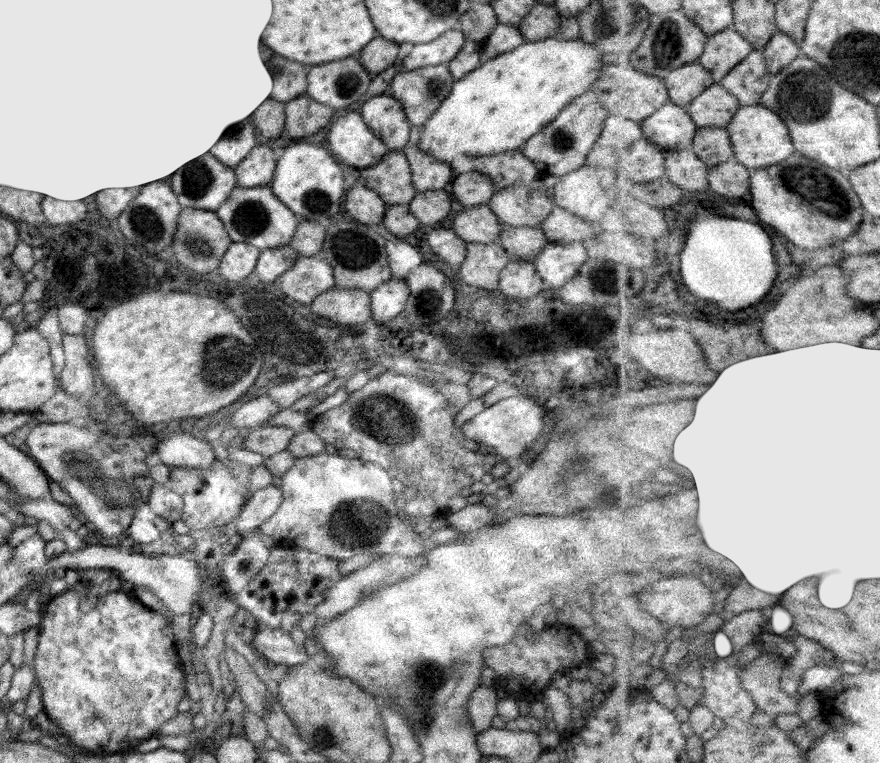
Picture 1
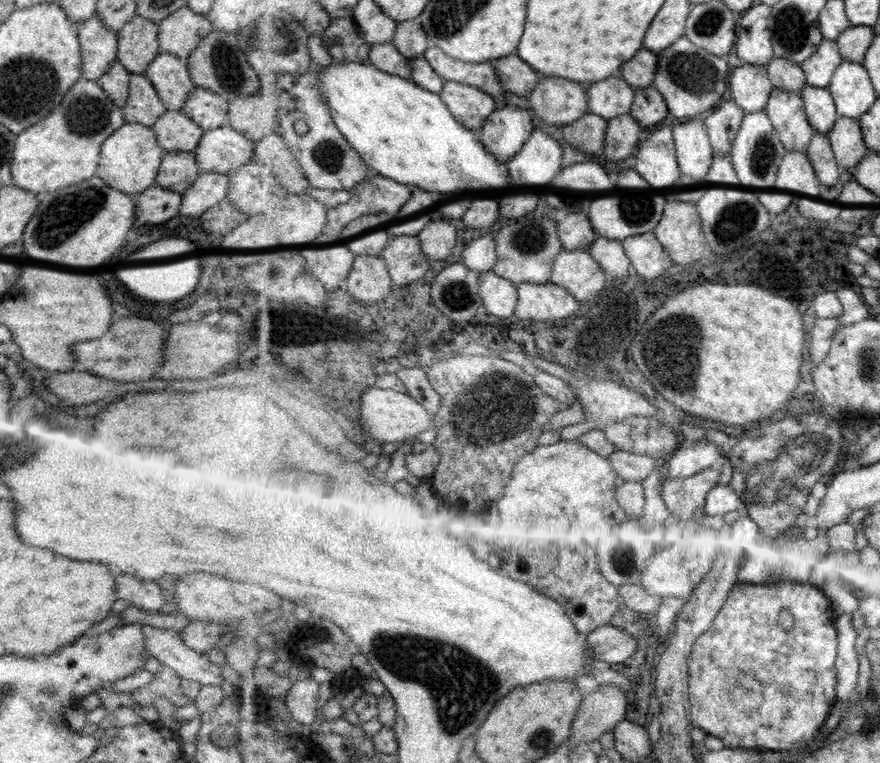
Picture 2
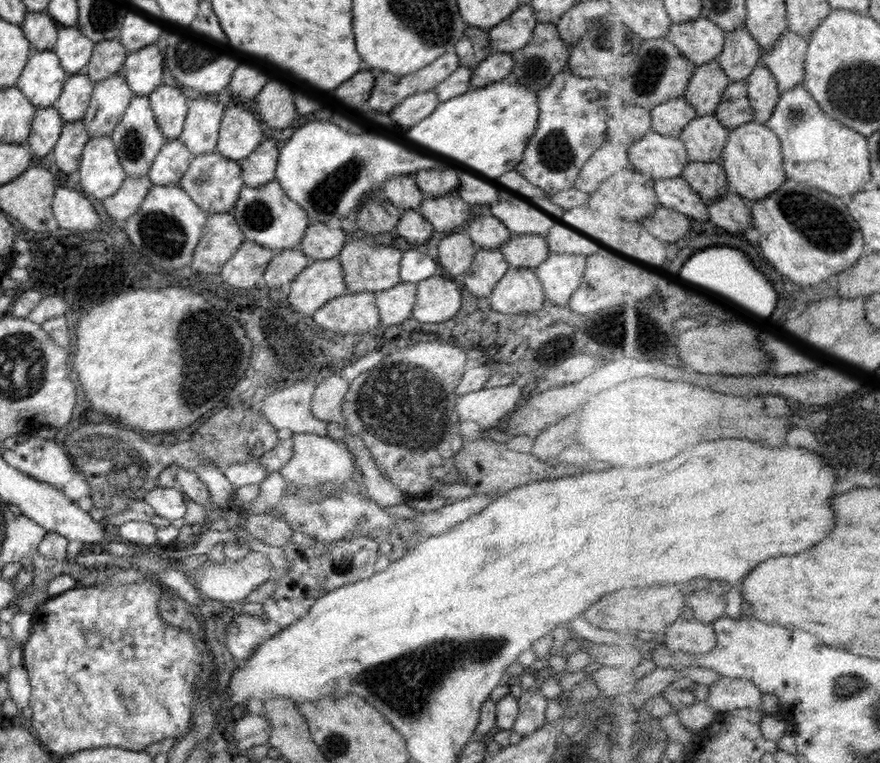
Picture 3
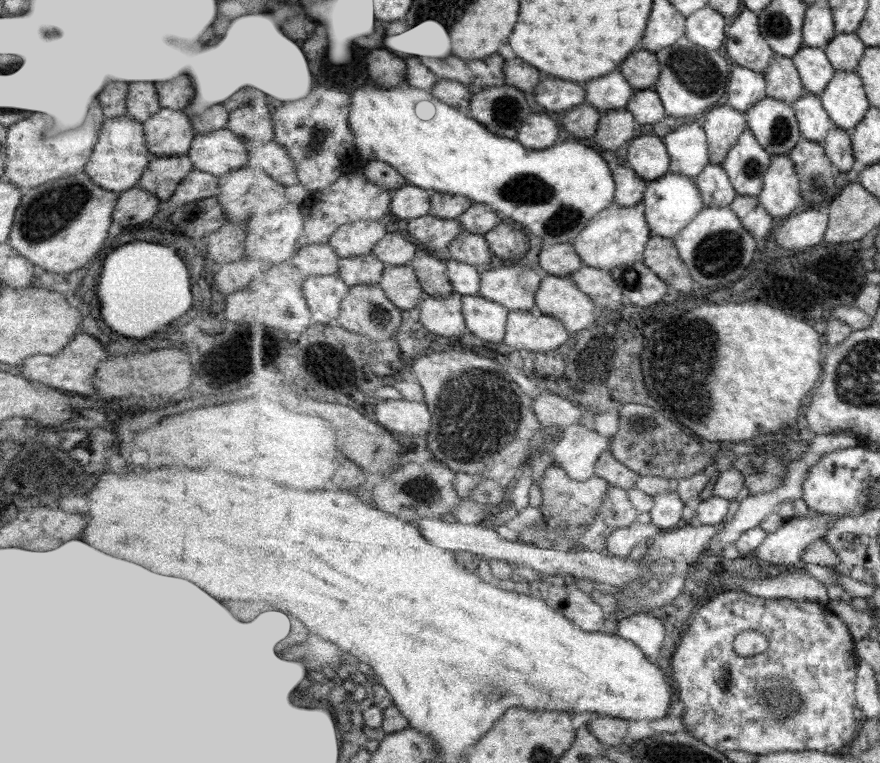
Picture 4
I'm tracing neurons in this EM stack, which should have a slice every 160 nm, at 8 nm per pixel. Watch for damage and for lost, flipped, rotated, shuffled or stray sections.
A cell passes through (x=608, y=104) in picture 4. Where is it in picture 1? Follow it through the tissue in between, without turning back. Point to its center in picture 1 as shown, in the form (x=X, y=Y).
(x=282, y=80)

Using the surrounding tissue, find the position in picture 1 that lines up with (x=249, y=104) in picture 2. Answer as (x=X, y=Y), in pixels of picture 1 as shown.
(x=640, y=90)

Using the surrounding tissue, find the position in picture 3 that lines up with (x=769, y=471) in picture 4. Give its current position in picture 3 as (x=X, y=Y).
(x=113, y=465)

